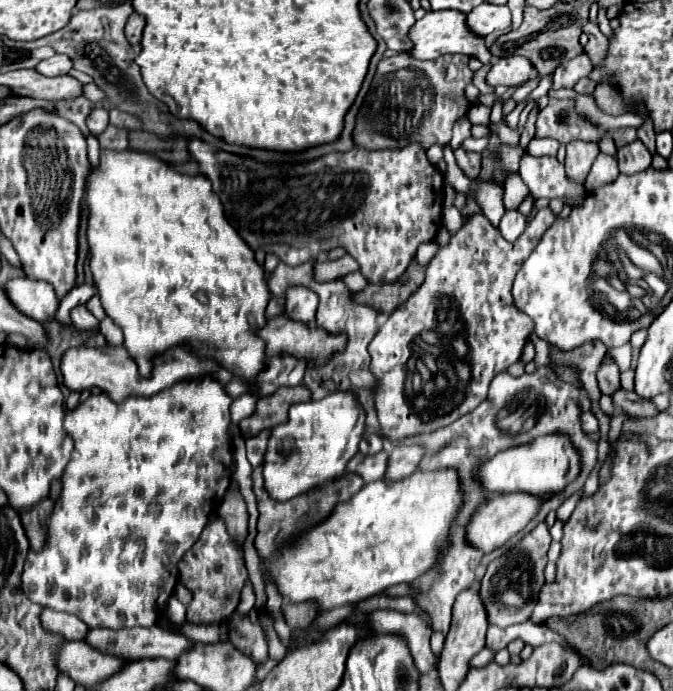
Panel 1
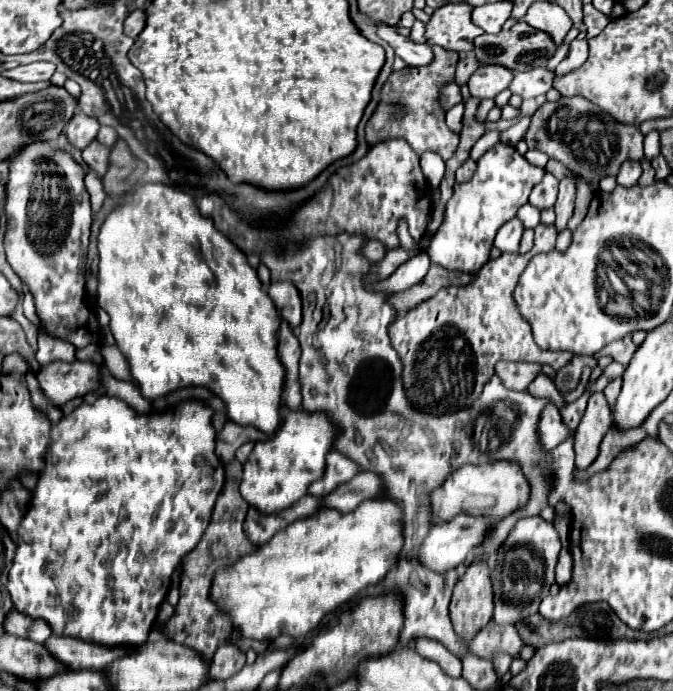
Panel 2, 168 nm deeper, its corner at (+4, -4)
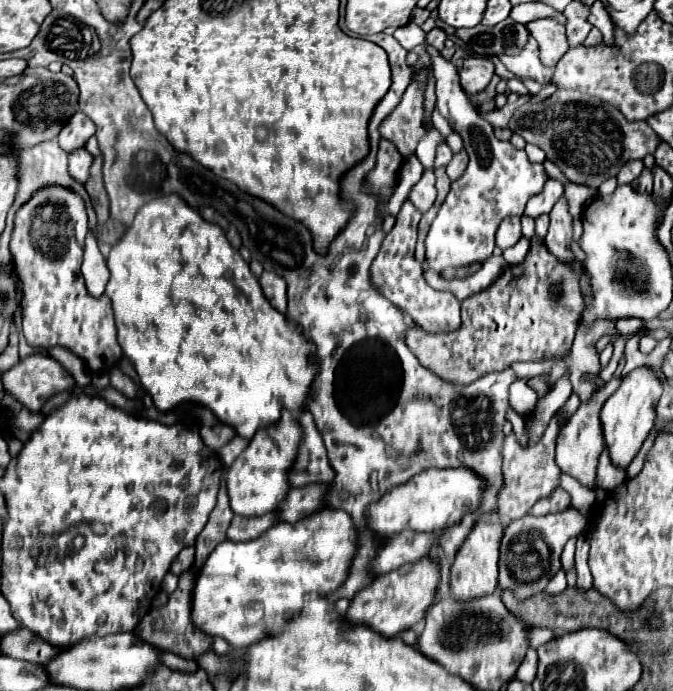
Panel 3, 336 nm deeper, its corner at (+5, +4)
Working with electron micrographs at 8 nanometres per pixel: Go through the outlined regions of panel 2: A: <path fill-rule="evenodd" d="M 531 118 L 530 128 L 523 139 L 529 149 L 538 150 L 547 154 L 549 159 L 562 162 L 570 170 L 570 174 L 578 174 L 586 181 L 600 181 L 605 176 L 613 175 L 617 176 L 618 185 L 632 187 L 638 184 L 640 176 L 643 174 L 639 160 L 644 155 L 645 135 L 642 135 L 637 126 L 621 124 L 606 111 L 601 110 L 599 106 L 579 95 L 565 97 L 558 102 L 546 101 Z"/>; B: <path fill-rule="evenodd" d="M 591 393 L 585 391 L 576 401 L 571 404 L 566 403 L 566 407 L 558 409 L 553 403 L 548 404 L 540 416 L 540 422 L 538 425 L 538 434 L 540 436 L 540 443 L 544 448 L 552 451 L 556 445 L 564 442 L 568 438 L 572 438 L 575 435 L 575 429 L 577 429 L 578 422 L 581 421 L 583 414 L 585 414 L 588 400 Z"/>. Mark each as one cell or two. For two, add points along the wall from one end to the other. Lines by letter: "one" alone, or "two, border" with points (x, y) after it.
A: two, border (638, 161), (626, 159), (619, 166), (617, 175)
B: two, border (560, 409), (559, 414), (565, 423), (574, 429)

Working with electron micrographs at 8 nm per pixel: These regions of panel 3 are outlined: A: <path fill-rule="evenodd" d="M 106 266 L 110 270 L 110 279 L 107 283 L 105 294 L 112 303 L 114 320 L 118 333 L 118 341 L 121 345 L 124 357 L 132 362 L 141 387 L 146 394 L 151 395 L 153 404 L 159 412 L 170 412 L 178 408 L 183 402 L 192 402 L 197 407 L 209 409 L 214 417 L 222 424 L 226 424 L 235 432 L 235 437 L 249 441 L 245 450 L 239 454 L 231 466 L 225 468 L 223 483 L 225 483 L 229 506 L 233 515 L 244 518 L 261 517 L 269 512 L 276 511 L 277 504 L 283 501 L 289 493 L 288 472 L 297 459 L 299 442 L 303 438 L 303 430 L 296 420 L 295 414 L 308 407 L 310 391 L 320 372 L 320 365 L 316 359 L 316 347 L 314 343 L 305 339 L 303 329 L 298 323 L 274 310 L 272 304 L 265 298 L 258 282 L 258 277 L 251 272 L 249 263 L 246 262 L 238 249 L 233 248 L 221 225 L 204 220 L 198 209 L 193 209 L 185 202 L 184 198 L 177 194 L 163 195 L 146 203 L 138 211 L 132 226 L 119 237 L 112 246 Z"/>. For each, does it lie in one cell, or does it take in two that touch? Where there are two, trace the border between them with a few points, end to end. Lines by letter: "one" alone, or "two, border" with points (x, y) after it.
A: two, border (294, 414), (284, 411), (275, 424), (262, 427), (249, 441)

